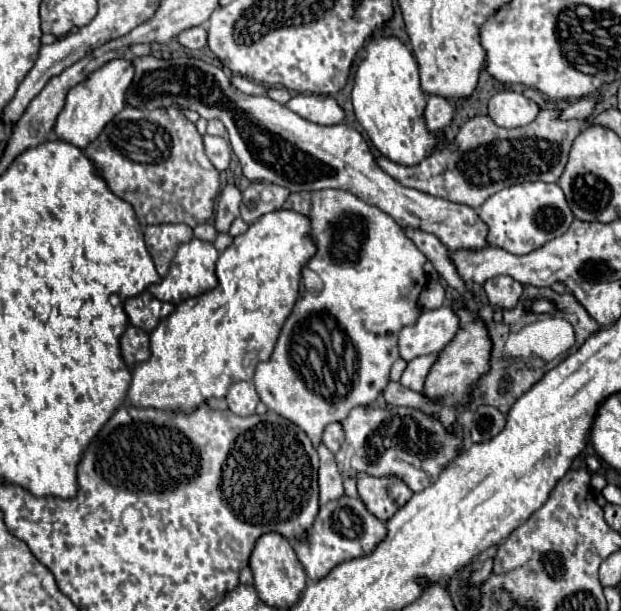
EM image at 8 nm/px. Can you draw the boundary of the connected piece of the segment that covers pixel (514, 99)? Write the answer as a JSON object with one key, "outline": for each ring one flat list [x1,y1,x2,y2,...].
{"outline":[[501,91,489,99,489,115,501,127,523,127,529,125,539,113,535,101,521,93]]}

